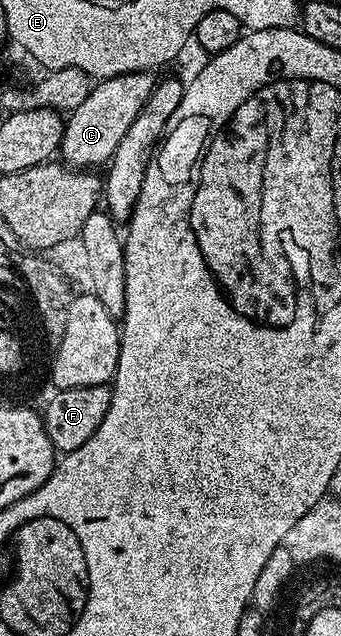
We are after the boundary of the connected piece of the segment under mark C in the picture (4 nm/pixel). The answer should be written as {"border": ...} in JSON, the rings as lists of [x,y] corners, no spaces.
{"border":[[[148,71],[105,77],[99,83],[93,84],[82,105],[67,114],[59,156],[69,166],[81,171],[96,167],[92,165],[107,166],[114,151],[118,151],[118,143],[122,143],[126,131],[130,131],[130,123],[138,119],[146,99],[150,99],[153,84],[153,74]]]}

